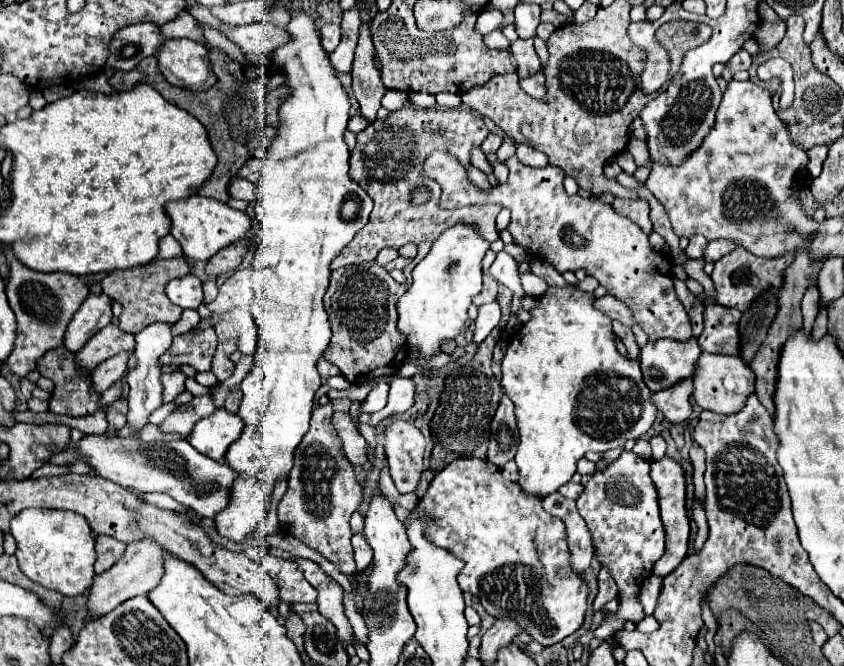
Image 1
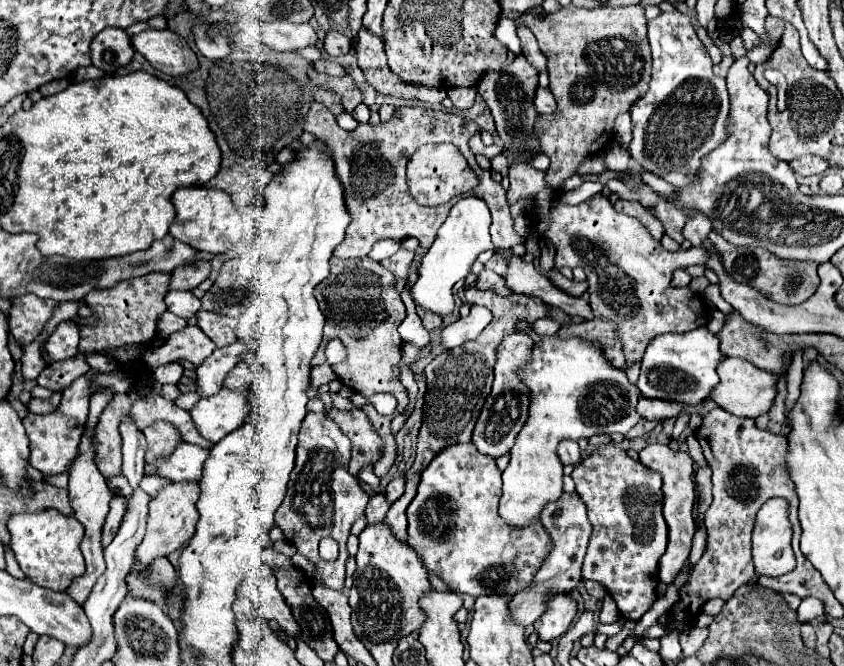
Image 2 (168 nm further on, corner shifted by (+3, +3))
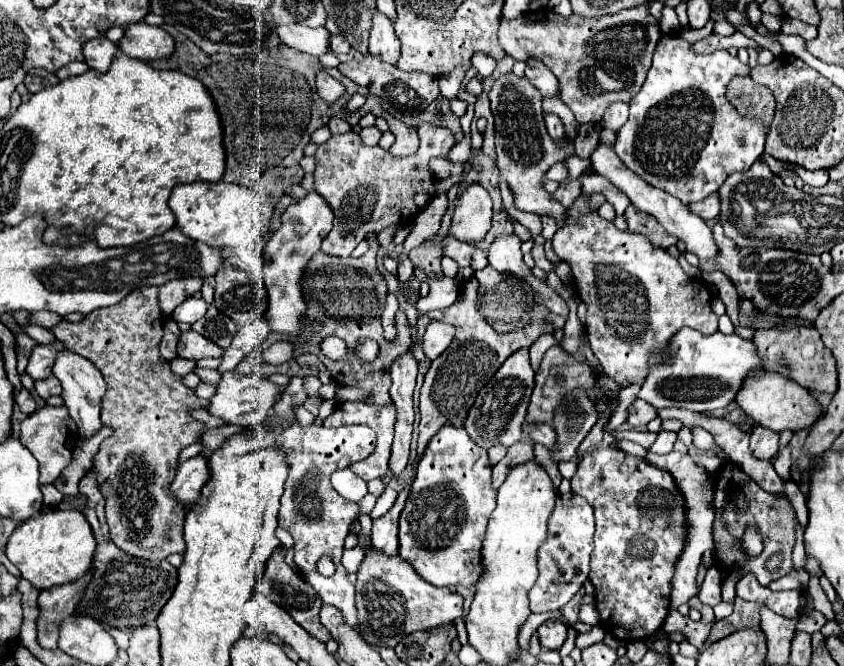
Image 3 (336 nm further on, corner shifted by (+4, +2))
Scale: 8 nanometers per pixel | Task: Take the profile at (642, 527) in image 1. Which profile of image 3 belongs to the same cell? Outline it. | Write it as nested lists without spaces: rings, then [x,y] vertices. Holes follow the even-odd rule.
[[[596,447],[578,463],[578,471],[572,477],[572,491],[588,499],[596,515],[590,581],[596,591],[594,599],[600,611],[600,627],[622,641],[652,635],[662,627],[668,615],[670,575],[674,575],[674,559],[678,559],[678,551],[682,551],[682,531],[686,531],[684,513],[680,515],[682,495],[678,495],[670,473],[646,463],[644,459],[626,455],[622,449]]]

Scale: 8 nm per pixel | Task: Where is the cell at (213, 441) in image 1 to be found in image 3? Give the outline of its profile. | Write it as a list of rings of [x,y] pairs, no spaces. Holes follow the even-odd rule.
[[[234,371],[222,375],[216,393],[210,397],[210,405],[206,411],[218,419],[222,419],[226,425],[238,425],[244,429],[252,429],[264,423],[266,415],[270,413],[272,405],[276,403],[276,395],[282,393],[280,385],[274,385],[268,379],[262,379],[258,375],[238,375]]]

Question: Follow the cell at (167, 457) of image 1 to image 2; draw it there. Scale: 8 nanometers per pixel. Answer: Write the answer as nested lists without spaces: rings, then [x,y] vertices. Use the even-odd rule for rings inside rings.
[[[183,442],[167,460],[157,462],[157,476],[169,478],[173,482],[197,482],[201,480],[201,468],[207,458],[209,450]]]

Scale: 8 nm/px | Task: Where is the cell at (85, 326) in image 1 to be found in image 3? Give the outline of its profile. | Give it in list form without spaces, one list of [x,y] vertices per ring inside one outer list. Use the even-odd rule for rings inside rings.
[[[52,341],[52,343],[46,343],[46,345],[36,345],[34,351],[32,351],[32,355],[30,355],[26,373],[34,381],[36,379],[46,379],[52,373],[54,361],[56,361],[56,357],[58,357],[60,351],[66,351],[66,345],[60,343],[60,341]]]

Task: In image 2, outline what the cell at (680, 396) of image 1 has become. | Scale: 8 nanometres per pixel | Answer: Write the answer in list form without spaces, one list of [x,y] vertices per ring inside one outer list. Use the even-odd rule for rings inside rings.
[[[639,398],[637,410],[641,418],[645,420],[665,420],[671,416],[679,416],[685,408],[675,402],[663,402],[663,400],[651,400],[651,398]]]

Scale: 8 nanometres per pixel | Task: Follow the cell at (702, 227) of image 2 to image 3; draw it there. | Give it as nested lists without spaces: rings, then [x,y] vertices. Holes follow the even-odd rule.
[[[718,193],[708,195],[706,199],[702,199],[702,201],[698,201],[698,203],[690,203],[688,209],[690,209],[692,213],[696,213],[698,217],[702,217],[704,221],[714,219],[714,217],[720,213],[720,199],[718,199]]]

